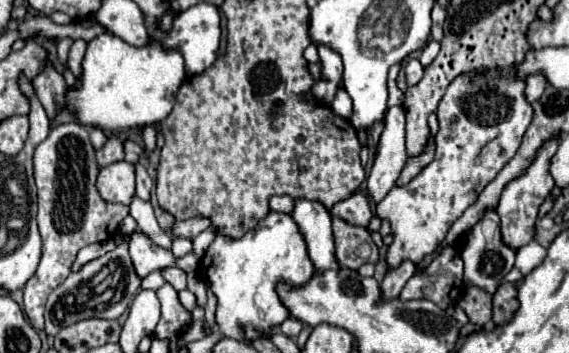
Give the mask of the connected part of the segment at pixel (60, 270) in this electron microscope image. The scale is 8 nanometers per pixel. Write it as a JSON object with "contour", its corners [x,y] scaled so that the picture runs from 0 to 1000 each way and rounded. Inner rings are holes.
{"contour":[[[139,346],[104,351],[104,357],[90,363],[86,385],[62,419],[58,459],[62,459],[62,521],[69,538],[65,629],[69,629],[69,657],[76,674],[76,725],[72,725],[72,742],[69,742],[62,776],[47,793],[47,805],[40,816],[40,873],[44,873],[44,890],[54,912],[54,924],[62,935],[76,935],[79,850],[83,850],[86,827],[93,816],[100,816],[100,805],[107,805],[125,776],[125,754],[132,742],[135,714],[153,691],[192,680],[202,663],[202,652],[209,646],[213,623],[227,606],[227,589],[216,578],[192,578],[174,555],[170,527],[167,527],[170,493],[174,493],[174,470],[167,459],[167,425],[156,402],[153,363],[142,357]]]}

